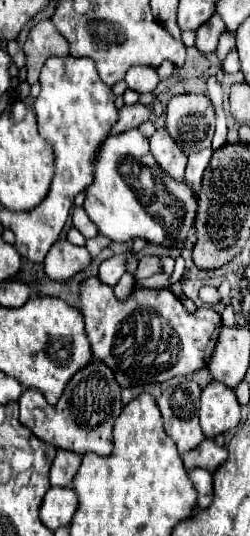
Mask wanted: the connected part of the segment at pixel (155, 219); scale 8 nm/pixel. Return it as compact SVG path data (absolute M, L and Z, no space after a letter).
M137 128L107 136L91 166L93 182L85 190L83 208L99 234L115 242L141 236L149 242L167 246L181 246L189 238L197 200L185 182L175 182L157 166L149 152L149 140Z

